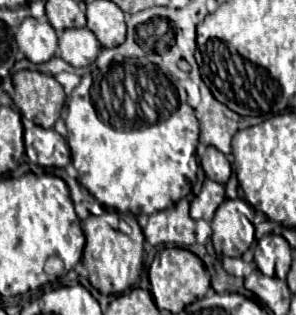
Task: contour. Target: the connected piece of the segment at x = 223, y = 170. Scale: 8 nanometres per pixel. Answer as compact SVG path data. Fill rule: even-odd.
M206 147L200 155L200 163L202 163L206 177L214 179L216 183L226 183L232 173L232 167L226 155L222 155L222 151L218 151L216 147Z

